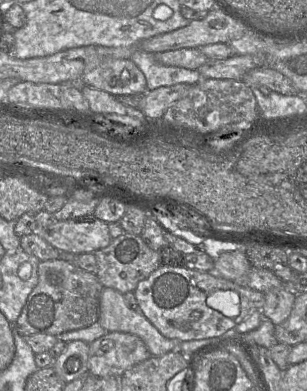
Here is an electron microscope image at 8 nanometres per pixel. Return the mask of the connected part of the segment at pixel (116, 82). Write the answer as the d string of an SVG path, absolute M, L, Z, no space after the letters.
M130 59L104 61L94 69L84 71L80 82L114 96L147 91L143 72Z

